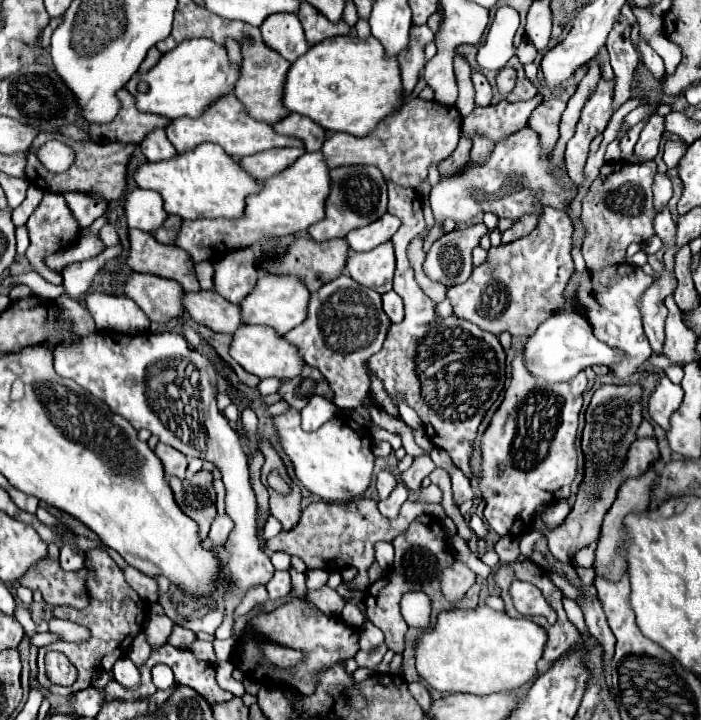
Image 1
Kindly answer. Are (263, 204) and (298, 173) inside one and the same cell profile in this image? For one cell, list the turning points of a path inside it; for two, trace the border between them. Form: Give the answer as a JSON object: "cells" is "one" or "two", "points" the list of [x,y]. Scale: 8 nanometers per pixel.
{"cells":"one","points":[[289,196]]}

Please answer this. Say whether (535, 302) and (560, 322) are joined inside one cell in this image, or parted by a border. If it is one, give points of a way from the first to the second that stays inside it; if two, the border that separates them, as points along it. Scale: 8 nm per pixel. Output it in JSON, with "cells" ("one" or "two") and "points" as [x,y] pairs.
{"cells":"two","points":[[525,340],[534,335],[538,327],[548,317],[561,311]]}

